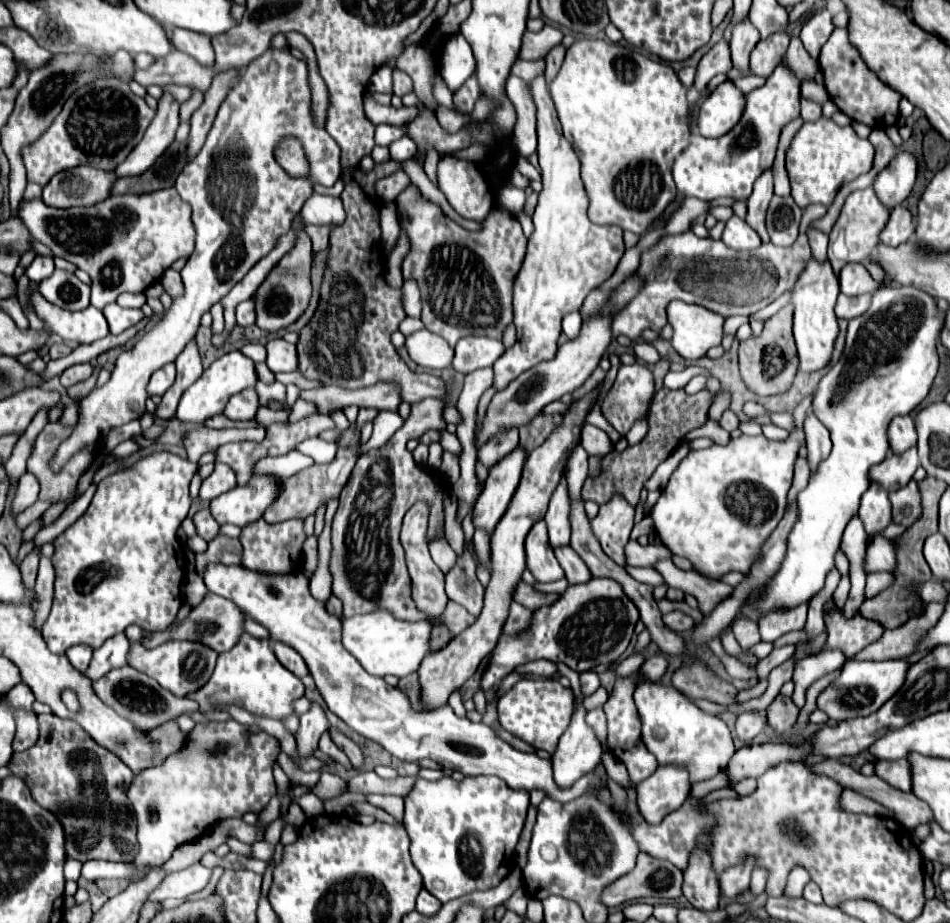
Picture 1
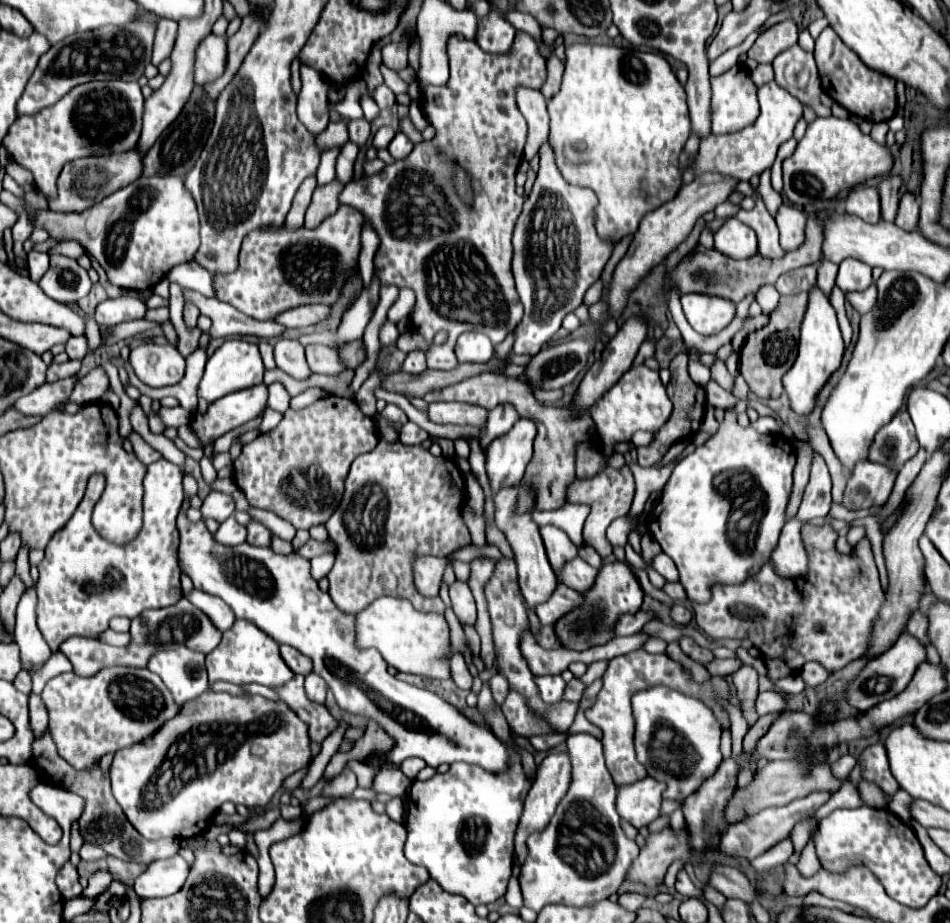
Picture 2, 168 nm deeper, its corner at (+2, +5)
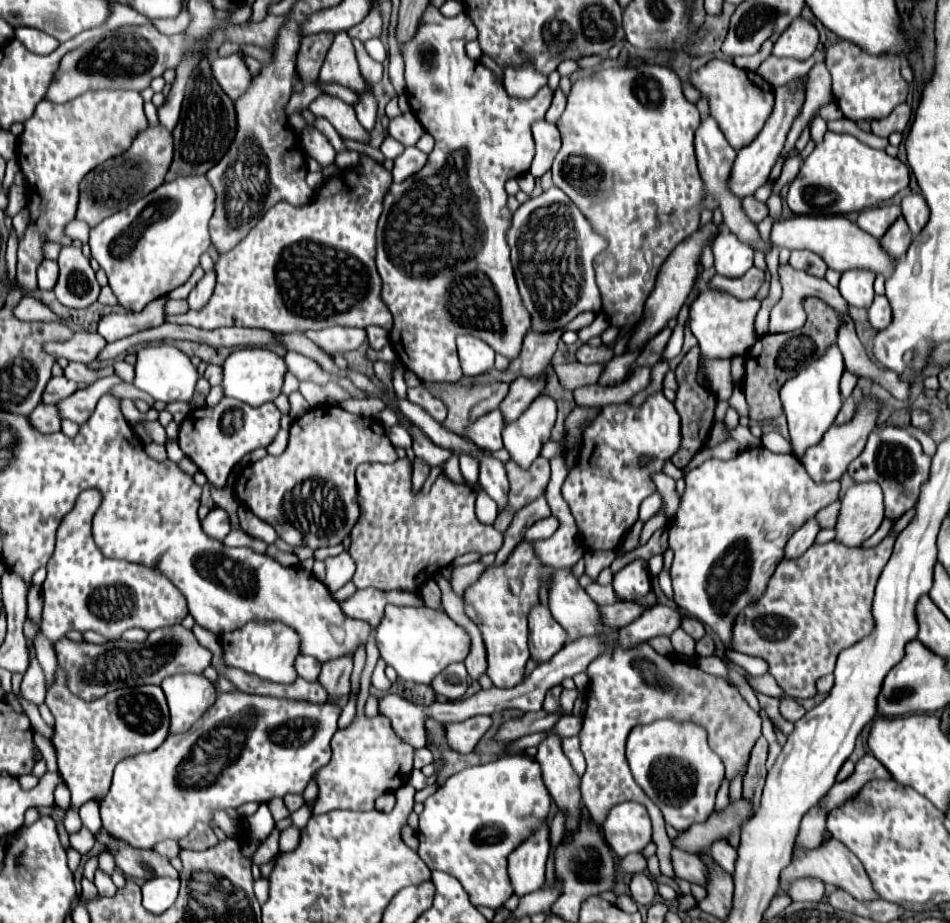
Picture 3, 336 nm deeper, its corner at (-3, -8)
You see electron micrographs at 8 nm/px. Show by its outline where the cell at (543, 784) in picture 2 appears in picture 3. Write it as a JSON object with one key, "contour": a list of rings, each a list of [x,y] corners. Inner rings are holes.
{"contour":[[[542,824],[526,842],[522,842],[508,856],[508,878],[516,896],[530,894],[544,886],[546,860],[550,850],[548,836],[550,836],[548,824]]]}

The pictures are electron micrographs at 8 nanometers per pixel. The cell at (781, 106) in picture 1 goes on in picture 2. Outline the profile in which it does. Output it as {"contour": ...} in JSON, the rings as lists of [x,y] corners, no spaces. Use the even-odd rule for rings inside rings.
{"contour":[[[775,81],[761,85],[757,89],[757,97],[761,113],[755,123],[735,133],[705,137],[693,157],[687,153],[679,157],[679,169],[691,169],[695,177],[701,177],[703,173],[719,173],[721,177],[731,177],[735,181],[749,181],[753,175],[761,175],[765,169],[771,169],[779,145],[793,137],[793,129],[803,115],[803,107],[797,97],[787,93],[787,89],[779,87]]]}

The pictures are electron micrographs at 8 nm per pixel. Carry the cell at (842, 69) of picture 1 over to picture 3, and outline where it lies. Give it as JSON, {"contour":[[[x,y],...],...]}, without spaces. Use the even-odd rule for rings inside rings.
{"contour":[[[838,42],[826,52],[826,66],[832,74],[834,100],[850,120],[880,120],[886,118],[894,106],[906,102],[908,84],[900,76],[900,58],[896,54],[868,54],[852,42]]]}

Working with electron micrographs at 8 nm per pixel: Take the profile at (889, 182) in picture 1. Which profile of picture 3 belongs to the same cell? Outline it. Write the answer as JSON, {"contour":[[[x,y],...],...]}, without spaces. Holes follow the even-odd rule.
{"contour":[[[898,218],[898,220],[890,226],[890,230],[880,238],[880,244],[882,244],[882,250],[886,250],[886,254],[888,254],[894,262],[898,262],[898,260],[902,260],[902,258],[906,256],[906,250],[908,250],[908,246],[912,244],[912,238],[914,238],[914,236],[912,236],[906,220],[904,220],[904,218]]]}

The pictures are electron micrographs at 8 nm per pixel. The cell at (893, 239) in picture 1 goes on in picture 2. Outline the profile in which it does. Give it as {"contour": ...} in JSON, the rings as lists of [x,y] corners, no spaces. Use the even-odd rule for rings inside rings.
{"contour":[[[905,193],[899,203],[895,225],[905,231],[915,231],[917,223],[919,223],[919,205],[915,203],[915,197],[911,193]]]}

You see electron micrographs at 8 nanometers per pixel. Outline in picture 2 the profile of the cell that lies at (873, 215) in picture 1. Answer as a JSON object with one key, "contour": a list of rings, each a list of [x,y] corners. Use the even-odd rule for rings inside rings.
{"contour":[[[859,185],[851,189],[845,199],[845,213],[861,217],[865,223],[879,223],[881,209],[879,209],[879,193],[873,185]]]}

